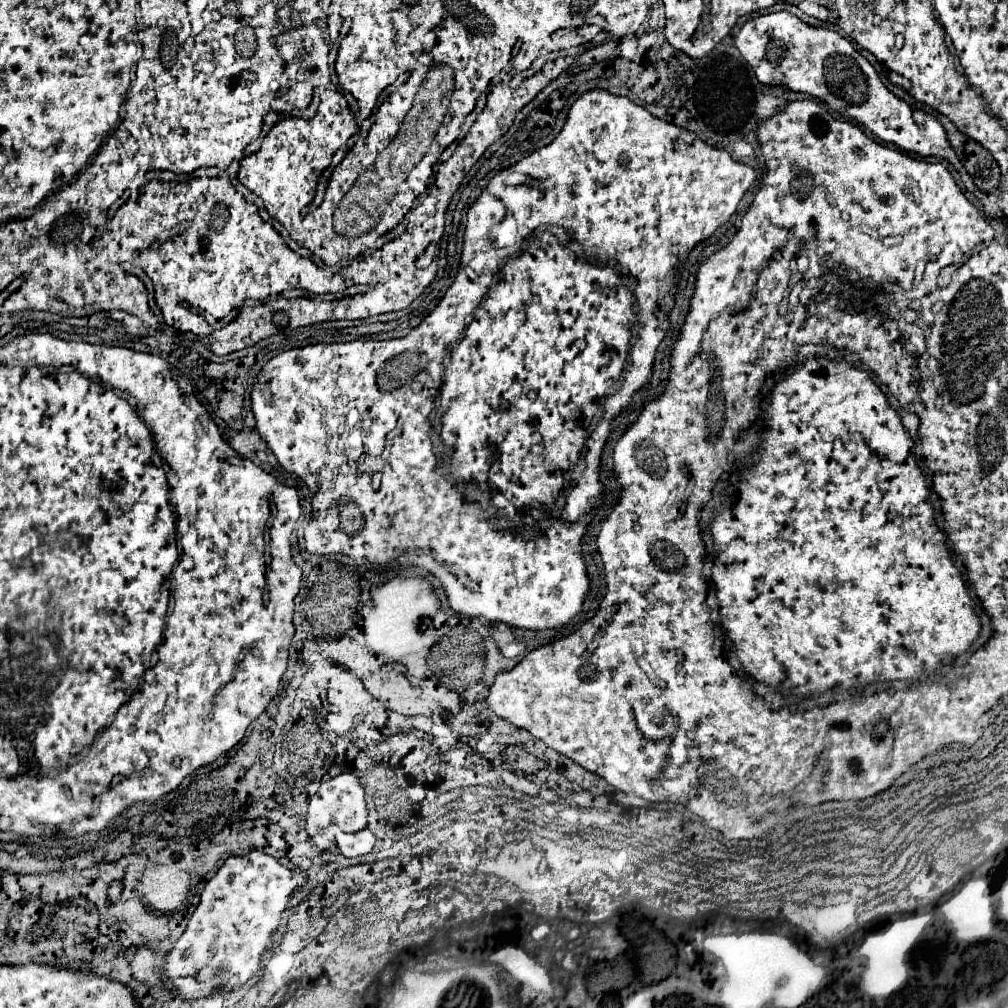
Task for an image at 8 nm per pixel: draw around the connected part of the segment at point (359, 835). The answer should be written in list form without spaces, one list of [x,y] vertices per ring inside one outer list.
[[[369,828],[355,832],[355,834],[345,834],[339,838],[339,852],[347,858],[369,854],[373,846],[375,846],[375,836]]]

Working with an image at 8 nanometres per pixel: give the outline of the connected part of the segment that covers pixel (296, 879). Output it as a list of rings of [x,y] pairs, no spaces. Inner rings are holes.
[[[253,850],[249,856],[227,858],[225,864],[219,868],[219,872],[207,882],[201,894],[201,902],[195,908],[185,934],[175,942],[175,948],[171,950],[171,954],[167,954],[165,958],[153,956],[147,946],[141,950],[135,946],[133,952],[127,952],[133,978],[137,978],[139,982],[145,982],[147,986],[153,986],[157,980],[161,980],[161,976],[165,976],[173,992],[183,1000],[205,998],[217,992],[219,988],[231,990],[235,986],[243,986],[261,968],[261,956],[273,946],[273,934],[279,926],[283,910],[289,908],[293,892],[301,888],[305,882],[307,882],[305,872],[279,868],[279,862],[275,858],[259,850]]]

